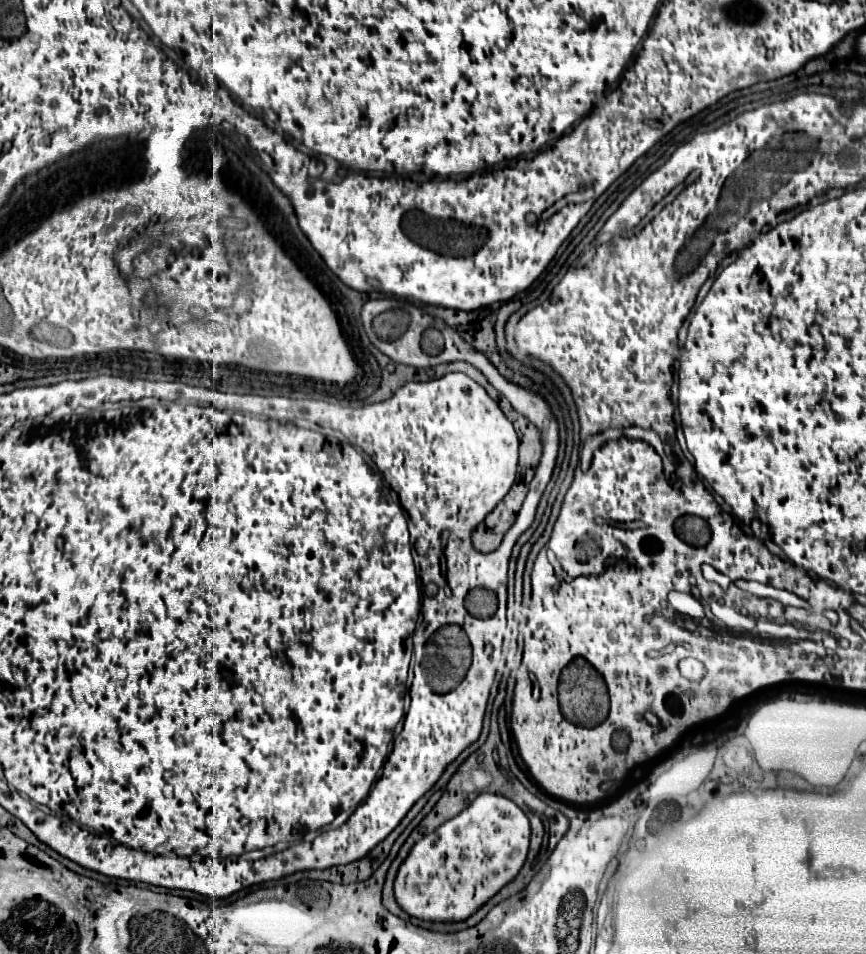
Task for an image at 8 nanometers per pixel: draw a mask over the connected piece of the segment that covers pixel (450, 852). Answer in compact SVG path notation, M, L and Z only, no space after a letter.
M481 793L465 811L425 835L409 851L395 879L397 905L423 921L469 919L523 867L529 849L529 819L507 797Z

